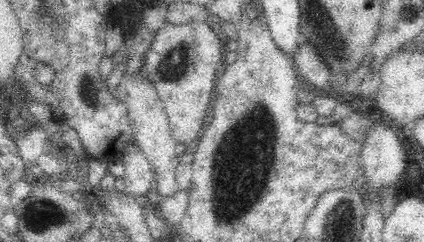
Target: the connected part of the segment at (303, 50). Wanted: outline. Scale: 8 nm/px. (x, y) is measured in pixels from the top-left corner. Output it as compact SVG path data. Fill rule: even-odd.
M305 43L303 46L299 46L292 61L299 69L299 74L307 80L308 86L321 89L329 84L330 70L327 69L311 44Z

